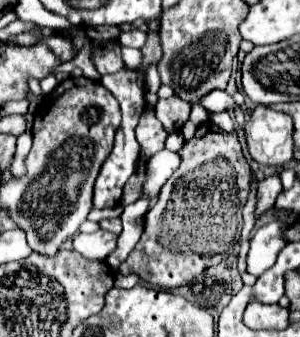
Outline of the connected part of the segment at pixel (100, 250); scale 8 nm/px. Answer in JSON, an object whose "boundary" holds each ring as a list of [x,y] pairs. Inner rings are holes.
{"boundary":[[[97,230],[95,234],[77,234],[73,246],[87,260],[105,260],[115,250],[117,236],[105,230]]]}

